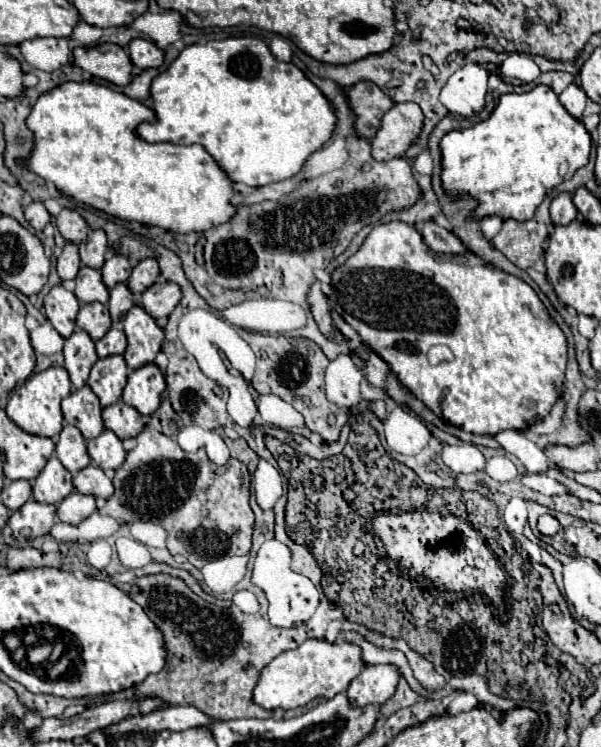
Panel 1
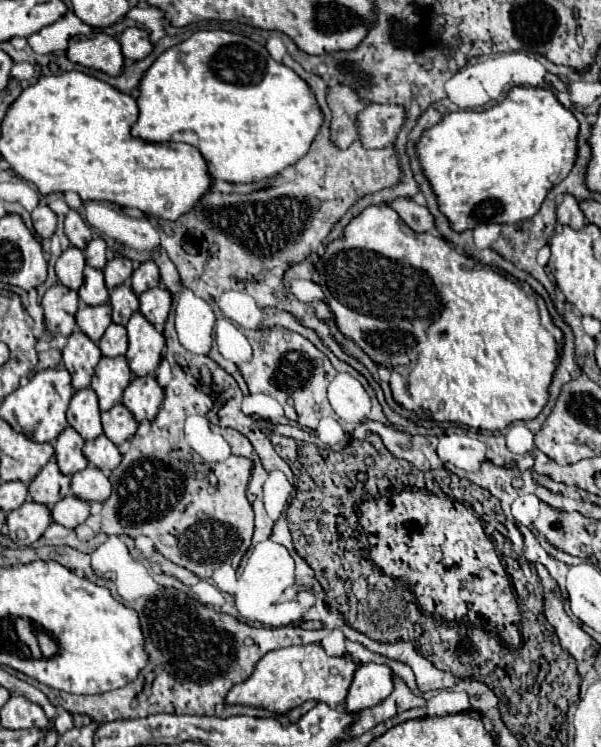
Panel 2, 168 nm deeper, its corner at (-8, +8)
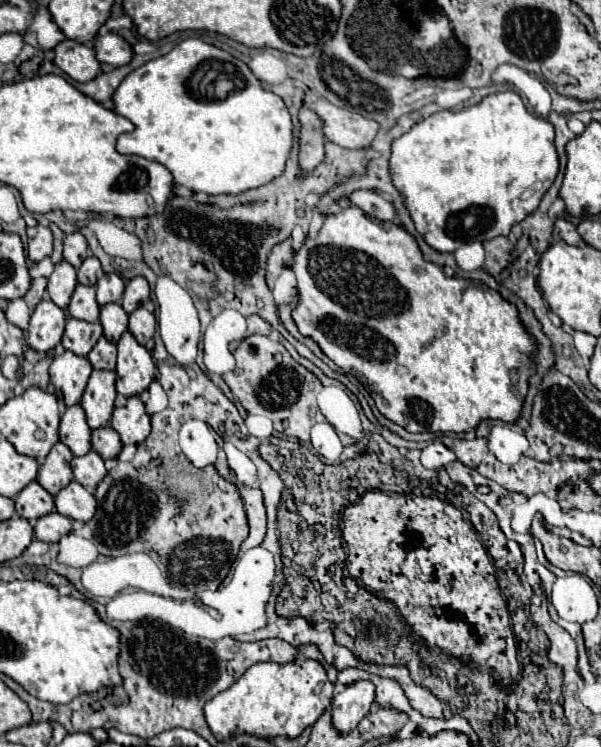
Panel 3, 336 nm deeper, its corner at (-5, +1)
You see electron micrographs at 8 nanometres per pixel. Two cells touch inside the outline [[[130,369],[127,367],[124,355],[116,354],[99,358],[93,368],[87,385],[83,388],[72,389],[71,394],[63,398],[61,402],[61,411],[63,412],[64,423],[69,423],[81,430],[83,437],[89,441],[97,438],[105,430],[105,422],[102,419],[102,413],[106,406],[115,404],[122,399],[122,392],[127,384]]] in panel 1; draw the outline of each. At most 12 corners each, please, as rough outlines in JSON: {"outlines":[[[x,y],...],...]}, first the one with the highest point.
{"outlines":[[[124,355],[95,362],[87,385],[103,409],[122,399]],[[73,388],[61,402],[64,423],[87,441],[106,429],[97,394]]]}

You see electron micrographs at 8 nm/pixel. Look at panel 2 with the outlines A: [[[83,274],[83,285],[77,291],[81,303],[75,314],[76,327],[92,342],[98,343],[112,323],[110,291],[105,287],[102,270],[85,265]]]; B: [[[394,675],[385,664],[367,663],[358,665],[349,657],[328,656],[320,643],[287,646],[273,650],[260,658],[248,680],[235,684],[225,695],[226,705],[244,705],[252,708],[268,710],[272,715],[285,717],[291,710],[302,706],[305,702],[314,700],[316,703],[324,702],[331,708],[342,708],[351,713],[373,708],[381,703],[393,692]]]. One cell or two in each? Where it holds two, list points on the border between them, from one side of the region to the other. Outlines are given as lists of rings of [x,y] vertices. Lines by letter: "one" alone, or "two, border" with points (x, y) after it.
A: two, border (81, 302), (88, 305), (108, 303)
B: two, border (358, 665), (352, 675), (352, 680), (348, 686), (342, 706)

